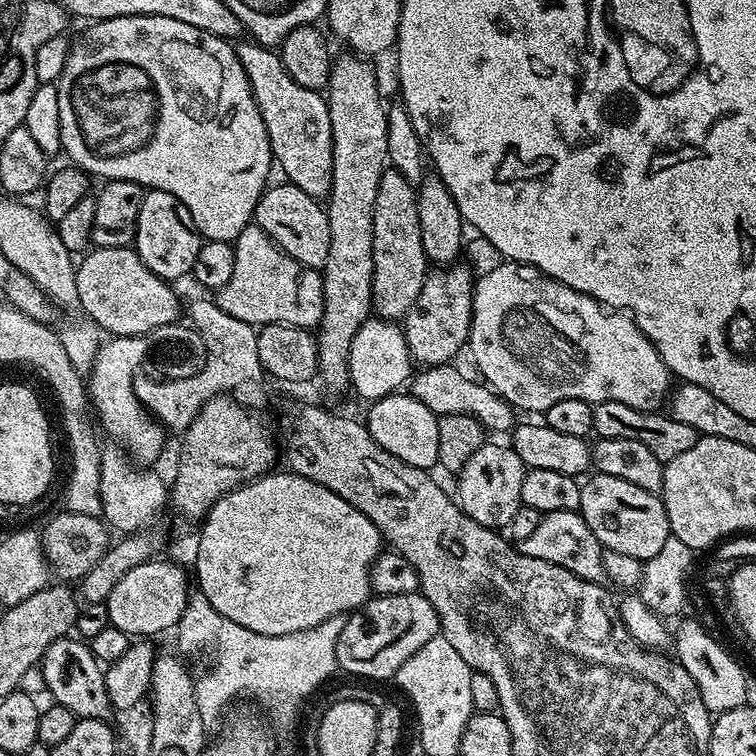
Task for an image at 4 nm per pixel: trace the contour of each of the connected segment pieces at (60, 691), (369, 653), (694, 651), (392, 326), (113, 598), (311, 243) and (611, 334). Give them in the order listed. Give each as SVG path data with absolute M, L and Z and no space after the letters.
M61 638L55 640L40 660L38 672L44 675L44 684L48 687L51 699L57 704L66 706L81 720L111 721L114 709L110 694L106 694L104 668L94 658L91 647L79 638Z
M420 592L414 594L394 594L393 596L373 595L363 608L351 613L344 621L344 629L336 643L336 663L339 671L349 672L352 676L365 676L368 680L391 681L396 671L416 650L426 642L441 635L440 619L430 606L430 602Z
M681 619L680 625L674 628L674 644L676 640L675 659L694 678L694 686L698 686L698 694L702 694L702 702L709 714L729 712L735 708L743 708L749 703L748 680L744 677L744 668L699 624L696 620Z
M379 318L362 322L358 334L354 334L354 342L350 342L348 382L351 391L356 391L365 402L381 400L384 396L401 391L413 375L414 361L406 344L403 327L399 323Z
M151 558L134 566L114 585L106 601L111 627L125 632L129 638L156 638L159 632L175 629L188 605L190 576L171 558Z
M279 183L264 189L254 222L283 252L290 254L290 258L308 268L323 269L330 250L330 222L325 205L317 197L306 194L306 190L298 190L298 186Z
M506 262L475 281L468 344L483 383L521 413L542 414L554 402L562 402L562 398L582 398L593 406L613 400L634 406L634 410L655 412L665 407L674 384L666 362L662 362L650 338L642 334L627 312L607 308L593 296L574 290L529 264Z

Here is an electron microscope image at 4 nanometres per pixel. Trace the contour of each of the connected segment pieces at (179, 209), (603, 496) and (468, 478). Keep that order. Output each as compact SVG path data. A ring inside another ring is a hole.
M157 188L145 191L142 198L142 210L138 210L138 226L134 251L138 258L158 278L169 282L177 282L191 273L194 261L198 258L198 250L203 244L203 237L194 226L190 210L174 198L174 194L166 194Z
M589 475L580 485L579 513L586 526L590 526L594 538L598 538L601 548L618 554L630 554L630 558L638 558L641 562L654 558L654 554L666 546L670 535L663 499L655 492L642 490L642 486L634 486L634 482L622 482L622 478Z
M486 442L458 473L457 480L460 481L456 484L456 492L454 491L455 499L463 512L474 518L474 522L478 522L483 528L507 529L508 523L520 509L525 471L522 458L518 458L512 447L504 445L503 448L500 444Z

